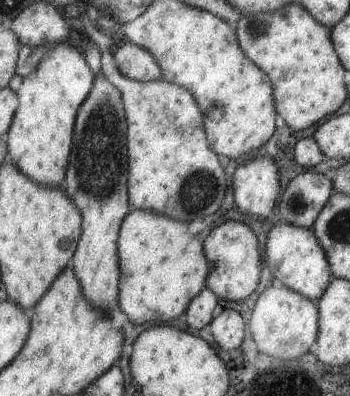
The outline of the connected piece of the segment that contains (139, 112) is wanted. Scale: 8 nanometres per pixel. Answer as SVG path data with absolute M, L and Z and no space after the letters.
M111 50L100 52L100 55L101 73L120 91L125 112L129 204L134 209L154 211L188 223L196 216L204 218L206 214L216 212L226 190L224 169L218 162L218 156L208 148L203 118L190 91L162 78L144 82L127 79L118 72Z

